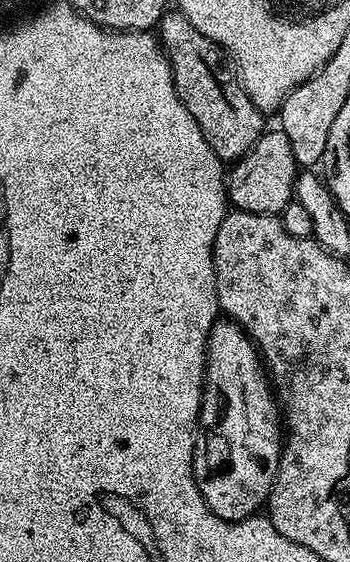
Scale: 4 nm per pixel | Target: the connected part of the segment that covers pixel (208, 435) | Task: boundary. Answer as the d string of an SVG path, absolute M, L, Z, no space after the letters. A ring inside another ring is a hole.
M222 318L210 329L210 334L206 338L206 382L202 385L202 409L198 418L198 434L194 438L194 481L198 483L200 494L204 498L206 505L211 508L220 518L225 520L246 520L249 516L255 515L258 508L267 503L270 498L270 491L276 478L278 463L282 457L282 446L284 443L284 420L280 415L280 405L276 399L276 393L272 387L272 381L262 363L262 357L258 354L258 348L254 341L247 336L245 330L239 324L235 324L229 318Z

